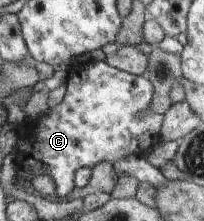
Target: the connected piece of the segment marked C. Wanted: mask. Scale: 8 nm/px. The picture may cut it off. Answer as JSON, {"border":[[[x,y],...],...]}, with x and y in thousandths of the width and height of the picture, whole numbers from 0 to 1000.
{"border":[[[471,276],[451,299],[407,317],[373,317],[328,367],[328,421],[314,452],[221,516],[216,529],[162,548],[142,570],[127,548],[88,584],[83,692],[98,701],[98,751],[142,751],[157,805],[225,792],[270,814],[279,833],[279,887],[314,896],[363,860],[363,796],[392,760],[426,751],[446,769],[490,738],[564,733],[647,701],[706,701],[770,643],[784,638],[784,588],[804,552],[804,511],[725,507],[706,525],[681,525],[696,498],[716,498],[745,471],[755,443],[755,389],[706,339],[662,339],[627,321],[603,321],[578,303],[554,303],[539,285]]]}

